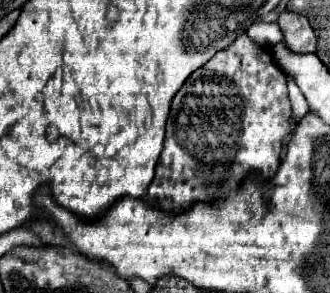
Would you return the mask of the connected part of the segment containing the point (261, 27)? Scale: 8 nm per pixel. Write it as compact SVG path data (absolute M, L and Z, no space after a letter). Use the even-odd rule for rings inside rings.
M256 22L248 28L246 32L256 44L262 44L262 46L276 46L280 42L284 42L284 34L280 30L280 26L274 22L274 24L266 24L266 22Z

